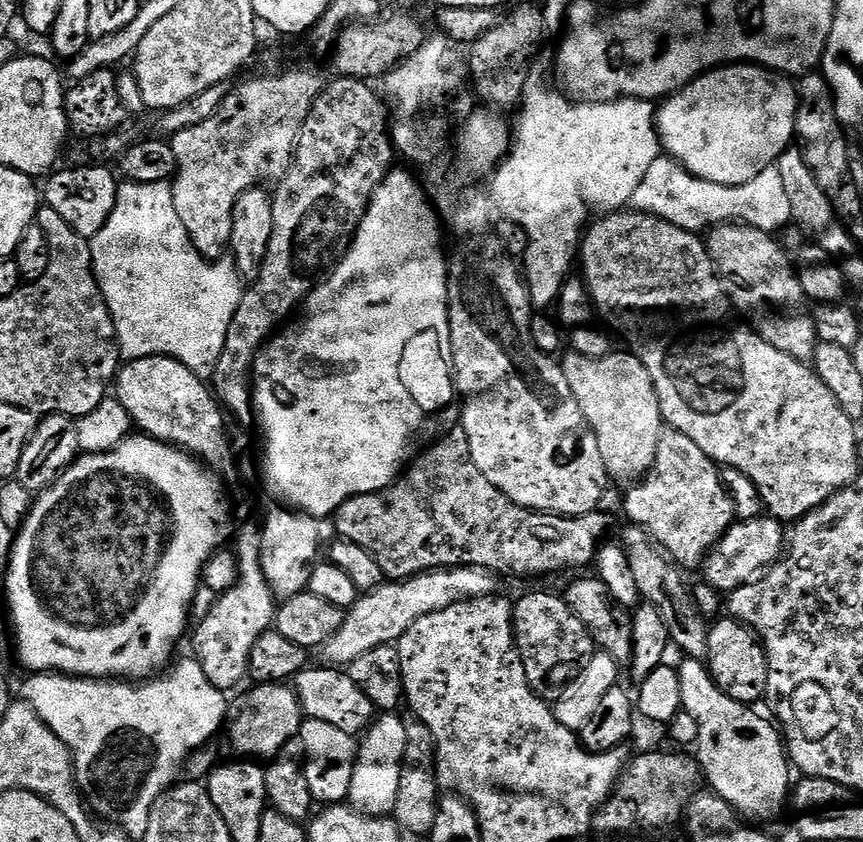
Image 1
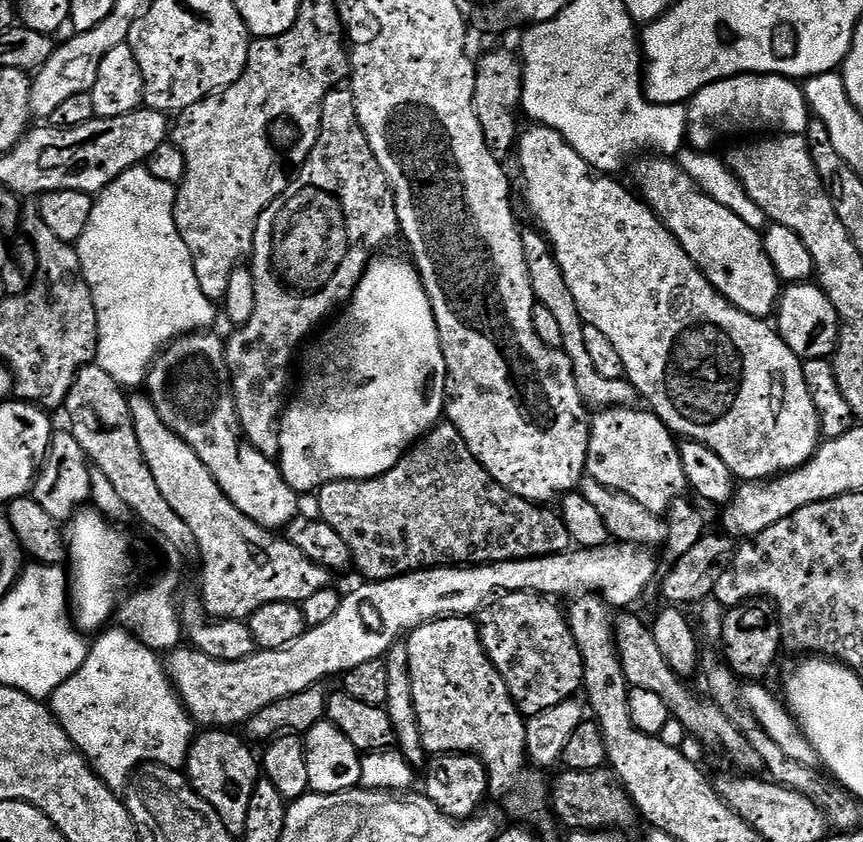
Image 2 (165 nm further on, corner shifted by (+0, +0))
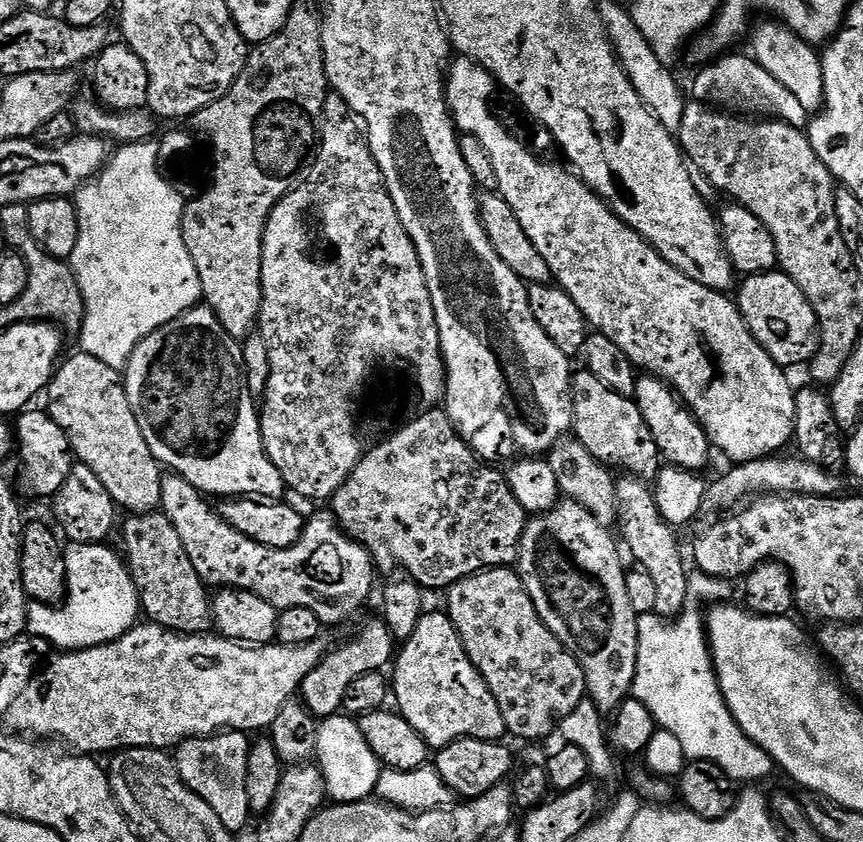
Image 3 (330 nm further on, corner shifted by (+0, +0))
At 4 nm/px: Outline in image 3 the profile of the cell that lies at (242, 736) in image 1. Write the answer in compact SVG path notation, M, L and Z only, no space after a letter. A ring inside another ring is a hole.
M383 619L372 620L353 640L345 642L341 648L329 651L318 662L310 674L300 684L299 695L302 703L312 712L313 716L323 718L335 716L344 707L346 690L356 681L362 678L362 674L371 672L384 672L393 663L398 652L398 642L390 634L390 630L384 625Z

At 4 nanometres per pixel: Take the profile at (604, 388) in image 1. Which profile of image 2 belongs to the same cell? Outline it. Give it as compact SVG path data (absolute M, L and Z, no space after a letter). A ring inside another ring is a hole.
M528 230L521 231L520 238L522 240L522 250L526 254L526 270L530 274L530 286L536 295L536 303L546 306L546 310L550 310L550 314L554 314L554 319L558 321L558 326L562 330L562 351L570 358L570 366L574 370L574 382L578 386L578 394L584 400L585 405L591 406L596 410L601 408L627 408L635 405L638 400L638 393L627 378L622 380L618 378L602 378L602 374L598 374L598 370L594 370L594 362L590 362L590 354L586 354L586 342L583 338L584 319L578 314L578 306L574 306L574 294L570 294L570 286L566 286L566 278L554 258L552 245L536 230L533 230L533 232L528 232Z

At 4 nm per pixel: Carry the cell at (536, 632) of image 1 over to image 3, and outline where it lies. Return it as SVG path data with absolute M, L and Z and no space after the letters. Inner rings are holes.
M511 567L485 568L448 585L446 595L446 615L458 630L470 662L482 674L490 694L494 694L494 702L498 702L498 710L502 710L507 735L517 736L520 740L544 740L551 732L553 735L559 729L562 718L566 718L566 714L570 714L584 700L588 687L580 663L542 622L520 580L519 571Z

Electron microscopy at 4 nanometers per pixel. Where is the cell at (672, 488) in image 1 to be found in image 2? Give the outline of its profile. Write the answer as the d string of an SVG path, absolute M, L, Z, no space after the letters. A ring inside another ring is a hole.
M636 406L601 408L591 417L588 425L586 472L594 482L602 482L602 486L634 498L634 502L646 506L646 510L664 514L689 491L686 470L682 470L680 444L673 432L656 417L655 412L651 410L639 412L638 409Z

